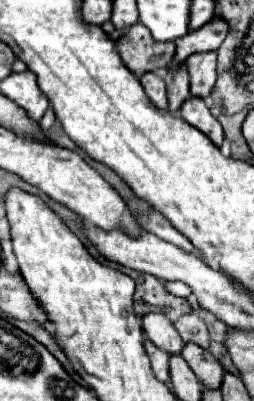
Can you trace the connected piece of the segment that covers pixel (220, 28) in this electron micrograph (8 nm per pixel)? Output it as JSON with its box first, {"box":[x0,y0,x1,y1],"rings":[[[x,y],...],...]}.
{"box":[167,18,229,70],"rings":[[[215,18],[213,22],[207,22],[205,26],[201,26],[199,30],[193,30],[193,32],[181,36],[181,40],[175,40],[177,52],[175,52],[173,62],[167,66],[167,70],[181,66],[191,54],[215,52],[221,46],[221,42],[225,40],[227,30],[229,30],[227,22]]]}

